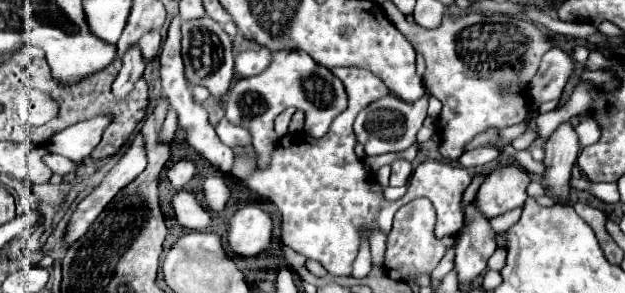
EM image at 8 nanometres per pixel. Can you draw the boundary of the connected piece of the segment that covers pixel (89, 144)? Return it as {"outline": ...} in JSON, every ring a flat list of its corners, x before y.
{"outline":[[93,117,87,121,79,121,75,125,69,125,63,131,57,131,49,139,47,149,71,161,83,161,99,145,105,125,109,125,109,117]]}

